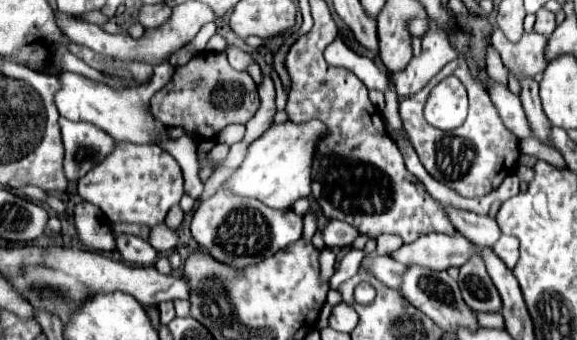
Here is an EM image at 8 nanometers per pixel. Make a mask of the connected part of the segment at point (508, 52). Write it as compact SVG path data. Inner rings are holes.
M499 29L493 31L493 47L501 53L503 61L511 61L511 71L517 77L535 77L547 67L545 61L547 41L549 37L533 31L525 33L519 43L511 43Z

